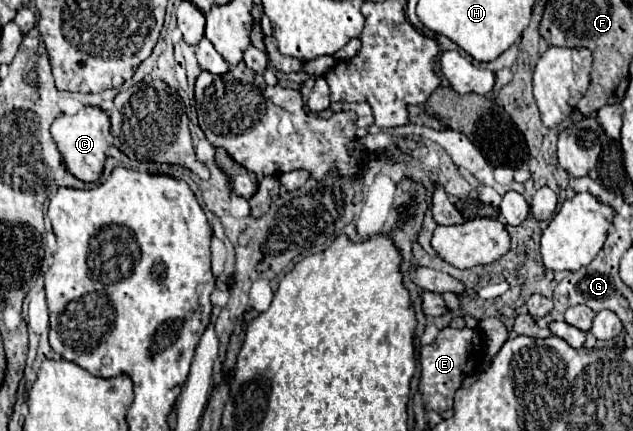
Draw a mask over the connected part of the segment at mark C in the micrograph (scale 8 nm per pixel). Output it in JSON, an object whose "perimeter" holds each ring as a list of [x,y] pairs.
{"perimeter":[[[83,107],[75,115],[59,115],[51,125],[51,137],[57,145],[67,169],[81,181],[93,183],[103,173],[103,163],[107,159],[107,149],[113,143],[109,133],[109,117],[105,111],[97,107]]]}

